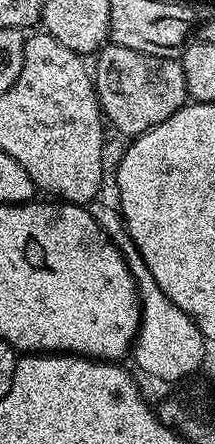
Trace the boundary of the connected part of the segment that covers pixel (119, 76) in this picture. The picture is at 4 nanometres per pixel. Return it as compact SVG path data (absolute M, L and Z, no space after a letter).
M107 45L97 52L97 59L98 64L92 67L92 78L98 90L98 103L102 106L105 122L109 126L111 123L125 137L143 135L186 106L186 78L177 58L165 59Z

